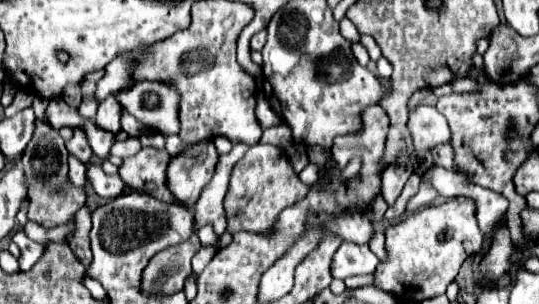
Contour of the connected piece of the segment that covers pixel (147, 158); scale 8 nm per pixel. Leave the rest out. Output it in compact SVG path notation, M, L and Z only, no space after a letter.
M143 147L137 155L123 159L123 165L131 165L131 187L133 189L149 193L163 203L183 205L183 203L179 203L179 199L171 197L171 191L167 189L167 165L169 165L169 161L171 161L171 155L167 151L157 151L153 147Z

